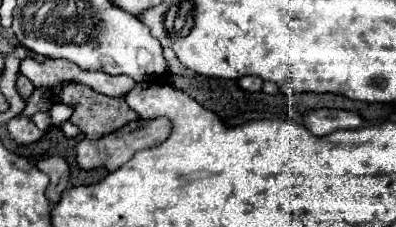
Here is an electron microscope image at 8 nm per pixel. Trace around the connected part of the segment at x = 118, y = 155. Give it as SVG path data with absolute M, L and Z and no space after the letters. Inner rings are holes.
M156 118L156 120L134 120L126 126L122 126L120 130L106 134L98 140L82 140L78 144L78 164L86 170L92 168L106 168L108 172L118 170L122 164L126 164L138 150L142 148L150 148L150 146L158 146L162 144L168 136L170 136L172 124L168 122L168 118Z

